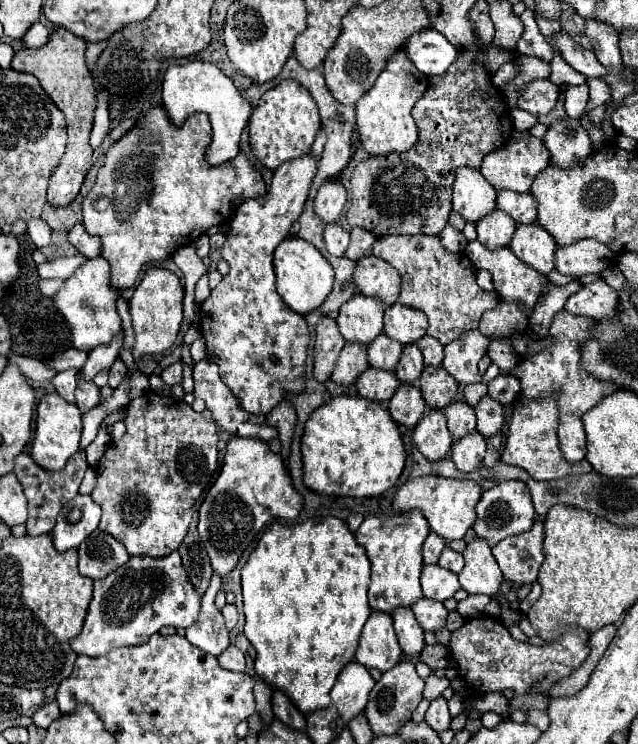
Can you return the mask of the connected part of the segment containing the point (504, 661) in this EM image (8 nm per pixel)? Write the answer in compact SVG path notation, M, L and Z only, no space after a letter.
M479 615L473 619L465 619L463 627L451 637L451 657L457 661L459 675L465 683L477 693L489 691L505 691L515 689L515 693L543 693L551 689L553 683L561 681L569 673L573 673L589 655L589 635L581 629L567 629L557 641L547 645L529 645L511 639L507 627L501 625L499 619L489 615Z

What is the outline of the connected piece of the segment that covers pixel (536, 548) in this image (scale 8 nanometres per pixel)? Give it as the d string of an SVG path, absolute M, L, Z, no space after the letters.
M543 521L521 535L513 535L493 547L501 573L513 585L531 585L537 581L543 563Z

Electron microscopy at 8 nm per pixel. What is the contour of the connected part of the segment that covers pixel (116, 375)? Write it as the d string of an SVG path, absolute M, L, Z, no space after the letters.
M117 359L109 369L109 387L115 389L125 379L125 375L127 375L127 367L125 367L125 363L121 359Z

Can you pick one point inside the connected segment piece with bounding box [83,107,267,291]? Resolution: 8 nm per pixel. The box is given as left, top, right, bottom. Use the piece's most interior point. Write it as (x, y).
(155, 193)

